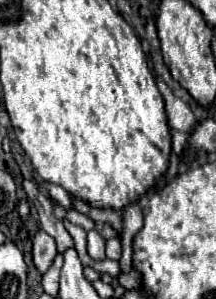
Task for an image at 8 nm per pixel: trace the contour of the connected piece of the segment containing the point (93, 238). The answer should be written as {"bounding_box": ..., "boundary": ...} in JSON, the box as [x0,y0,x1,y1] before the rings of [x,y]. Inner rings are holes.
{"bounding_box":[87,229,105,259],"boundary":[[[97,229],[87,233],[87,251],[93,259],[105,259],[105,241]]]}

